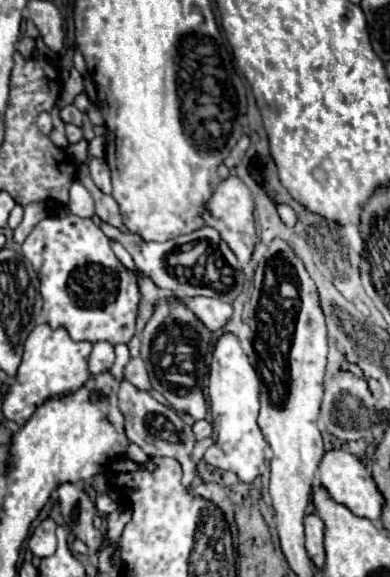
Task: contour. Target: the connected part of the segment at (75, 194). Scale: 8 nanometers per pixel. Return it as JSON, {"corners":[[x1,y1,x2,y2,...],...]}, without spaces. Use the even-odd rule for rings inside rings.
{"corners":[[73,182,71,190,69,190,69,202,67,202,67,210,83,216,83,218,91,218,95,214,93,210,93,198,91,194,85,190,85,186,81,182]]}

